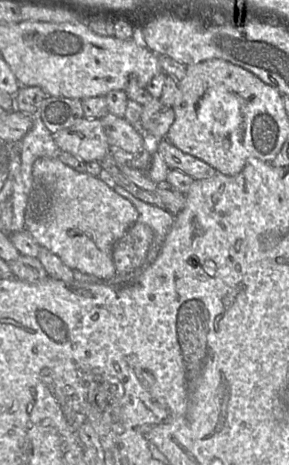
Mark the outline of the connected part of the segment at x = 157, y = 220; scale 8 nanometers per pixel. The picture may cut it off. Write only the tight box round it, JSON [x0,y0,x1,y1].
[113,186,175,267]

